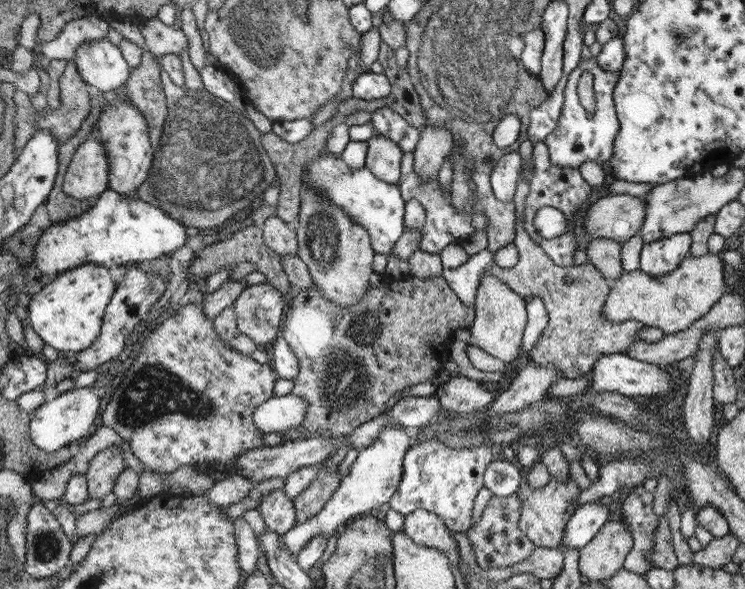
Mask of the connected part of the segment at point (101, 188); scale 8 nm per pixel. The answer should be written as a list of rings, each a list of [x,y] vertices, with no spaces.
[[[93,134],[75,150],[63,178],[63,194],[93,200],[109,190],[109,160],[105,144]]]

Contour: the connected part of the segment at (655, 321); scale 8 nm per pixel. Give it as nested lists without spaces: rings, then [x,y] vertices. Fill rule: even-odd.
[[[703,254],[703,256],[687,256],[673,274],[665,274],[653,278],[643,270],[633,270],[617,278],[611,286],[611,292],[605,300],[605,318],[611,322],[635,320],[643,322],[645,326],[657,326],[659,330],[669,334],[677,334],[687,330],[695,320],[703,318],[715,302],[721,300],[725,294],[725,276],[729,268],[723,264],[719,254]]]

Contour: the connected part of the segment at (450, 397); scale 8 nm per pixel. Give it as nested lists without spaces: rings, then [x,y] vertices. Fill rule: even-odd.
[[[455,376],[437,388],[435,396],[439,398],[441,408],[453,414],[485,414],[495,400],[489,386],[461,376]]]

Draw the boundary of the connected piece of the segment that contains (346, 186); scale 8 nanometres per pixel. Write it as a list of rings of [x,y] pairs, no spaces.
[[[319,156],[309,166],[309,184],[317,192],[325,192],[335,206],[343,208],[345,214],[349,214],[359,226],[369,230],[369,238],[373,244],[373,250],[379,254],[389,256],[399,242],[401,234],[405,234],[405,200],[399,196],[399,186],[385,184],[377,180],[367,168],[361,168],[357,172],[339,172],[337,162],[339,158],[331,156]]]

